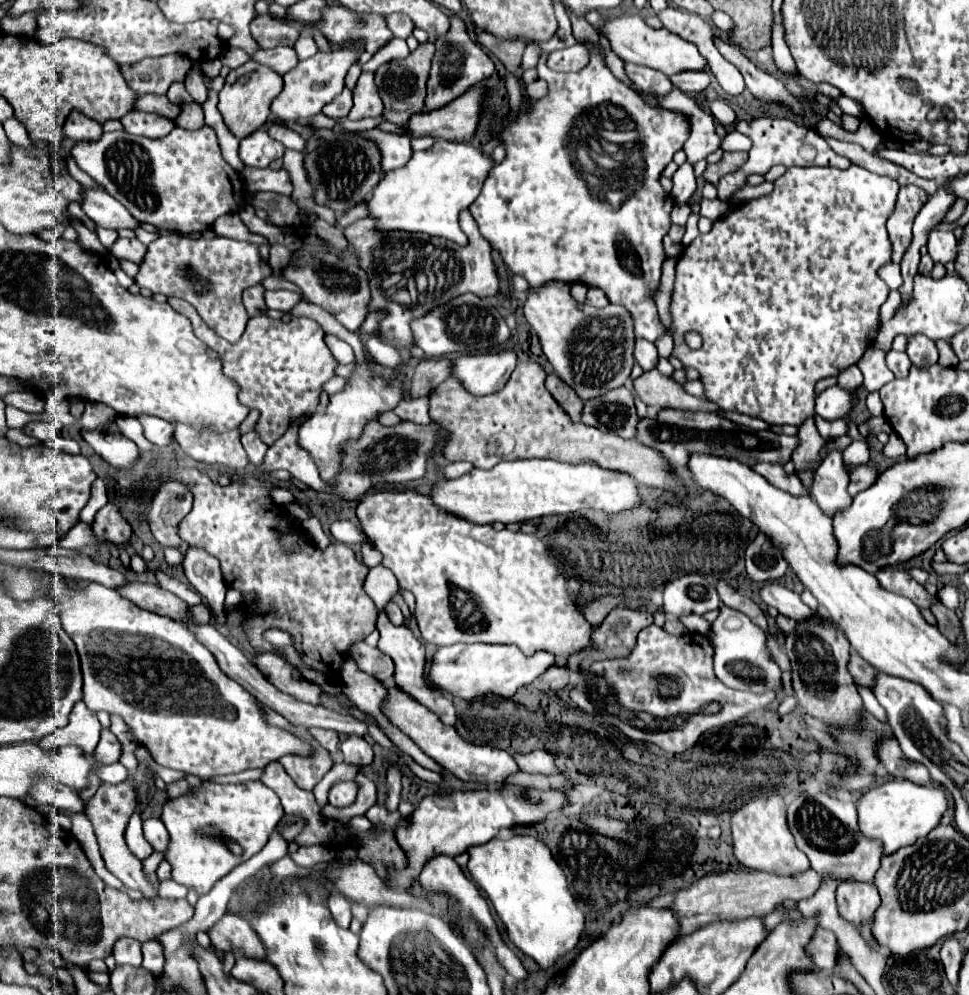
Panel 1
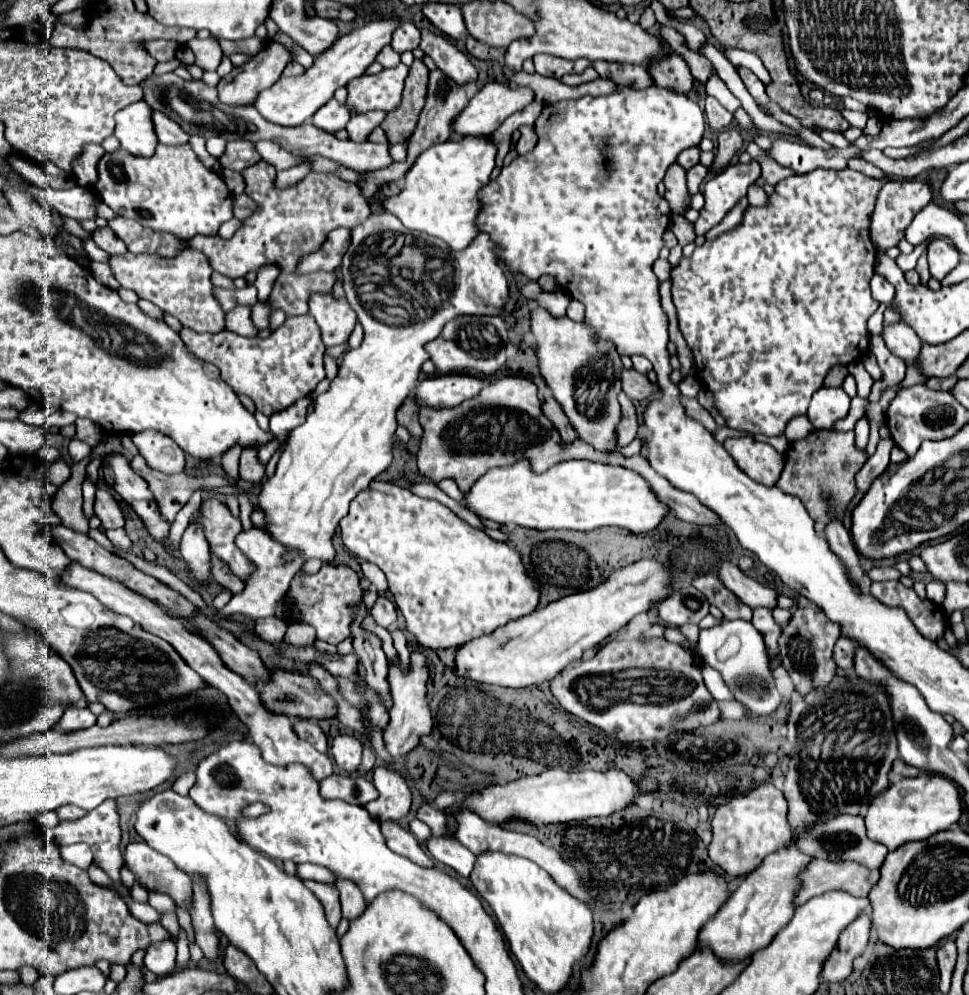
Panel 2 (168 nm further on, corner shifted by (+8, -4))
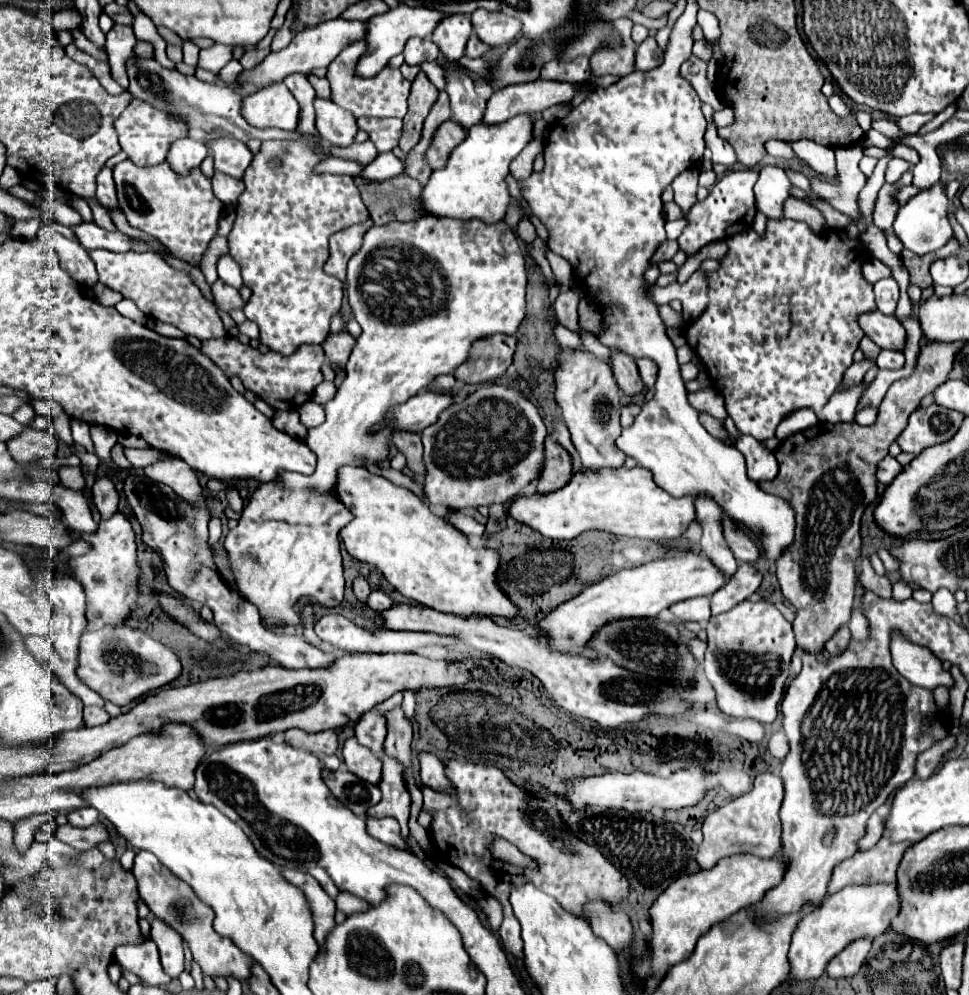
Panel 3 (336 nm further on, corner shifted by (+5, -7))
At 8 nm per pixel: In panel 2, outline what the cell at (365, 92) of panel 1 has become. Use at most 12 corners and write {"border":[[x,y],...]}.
{"border":[[385,112],[353,114],[347,132],[351,140],[367,140],[385,120]]}

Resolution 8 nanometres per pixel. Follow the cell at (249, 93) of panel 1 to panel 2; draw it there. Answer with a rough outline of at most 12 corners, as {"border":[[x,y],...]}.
{"border":[[269,42],[217,84],[229,106],[253,104],[293,54]]}

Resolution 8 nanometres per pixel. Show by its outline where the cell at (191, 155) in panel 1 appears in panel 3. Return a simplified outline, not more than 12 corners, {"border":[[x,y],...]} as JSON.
{"border":[[114,167],[132,227],[200,261],[224,209],[200,167]]}

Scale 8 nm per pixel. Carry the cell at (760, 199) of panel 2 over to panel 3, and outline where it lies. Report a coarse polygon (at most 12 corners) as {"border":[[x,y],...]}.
{"border":[[788,197],[782,213],[788,219],[808,223],[824,231],[826,221],[820,211],[804,201]]}

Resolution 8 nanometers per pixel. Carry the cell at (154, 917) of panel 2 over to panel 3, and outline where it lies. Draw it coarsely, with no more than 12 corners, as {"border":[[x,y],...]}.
{"border":[[162,919],[152,921],[152,941],[170,977],[184,971],[182,937]]}

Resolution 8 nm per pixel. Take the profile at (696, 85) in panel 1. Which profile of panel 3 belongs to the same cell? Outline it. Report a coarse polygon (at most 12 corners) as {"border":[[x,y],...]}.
{"border":[[654,37],[636,49],[636,69],[650,71],[664,61]]}

